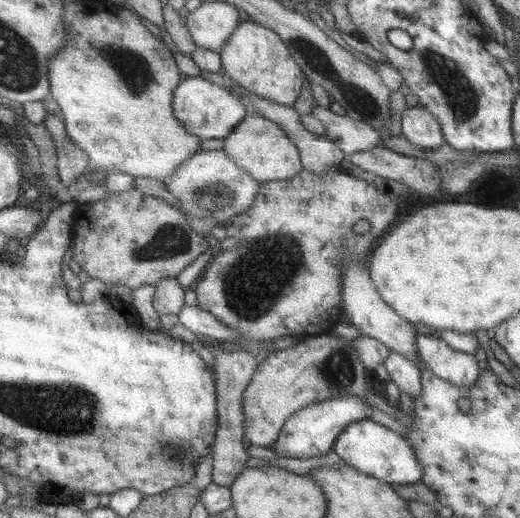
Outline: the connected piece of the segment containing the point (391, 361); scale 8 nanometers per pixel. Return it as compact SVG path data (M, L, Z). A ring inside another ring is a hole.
M389 352L387 359L382 363L384 377L394 381L400 390L409 393L413 400L420 394L423 382L422 371L414 361L395 352Z

